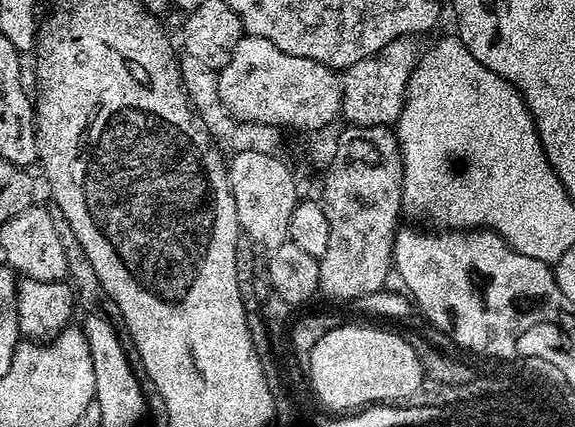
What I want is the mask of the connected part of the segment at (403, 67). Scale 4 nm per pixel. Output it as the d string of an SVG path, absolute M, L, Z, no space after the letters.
M398 40L392 42L375 58L359 60L359 64L349 67L340 75L341 79L341 112L340 117L351 126L387 126L392 127L405 103L405 94L409 90L409 77L417 67L419 50L412 46L412 41Z

